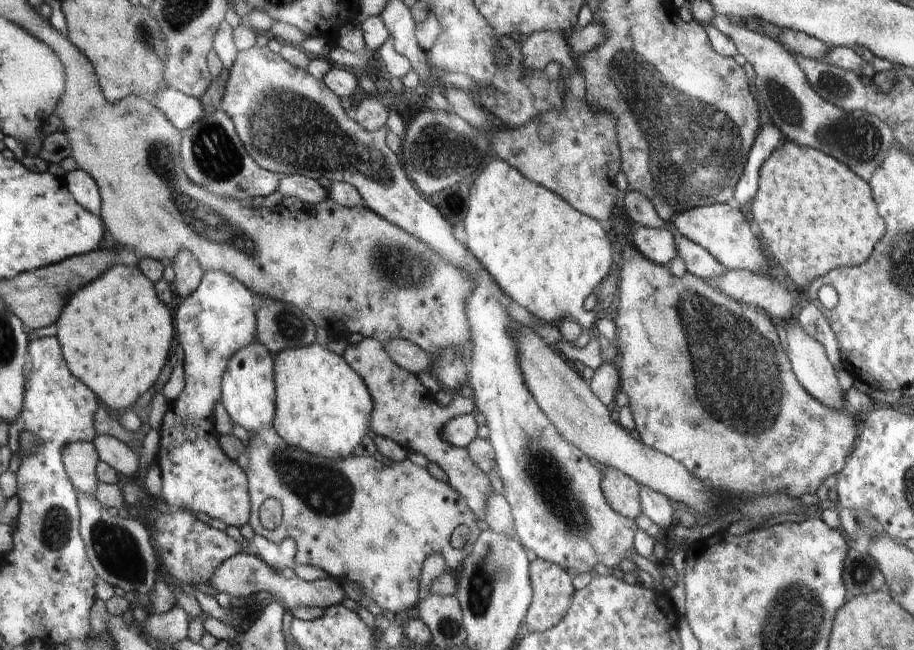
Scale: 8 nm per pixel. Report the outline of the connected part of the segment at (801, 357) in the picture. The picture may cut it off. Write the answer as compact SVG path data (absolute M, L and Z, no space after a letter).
M794 317L789 318L787 328L787 354L791 359L795 374L799 382L808 390L814 398L818 399L824 406L834 410L842 411L844 406L844 390L838 383L835 368L828 360L825 348L808 333L805 333L797 324Z

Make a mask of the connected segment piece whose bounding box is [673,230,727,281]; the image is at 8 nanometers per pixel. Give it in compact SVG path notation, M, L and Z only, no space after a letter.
M676 230L673 237L677 255L684 260L688 272L707 281L719 277L727 271L718 260L699 244L688 240Z

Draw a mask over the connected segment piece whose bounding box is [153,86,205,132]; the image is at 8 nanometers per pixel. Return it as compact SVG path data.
M170 86L155 96L154 104L182 132L205 117L199 98L186 96Z

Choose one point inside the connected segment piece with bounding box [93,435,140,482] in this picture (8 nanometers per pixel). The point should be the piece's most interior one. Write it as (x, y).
(115, 453)

